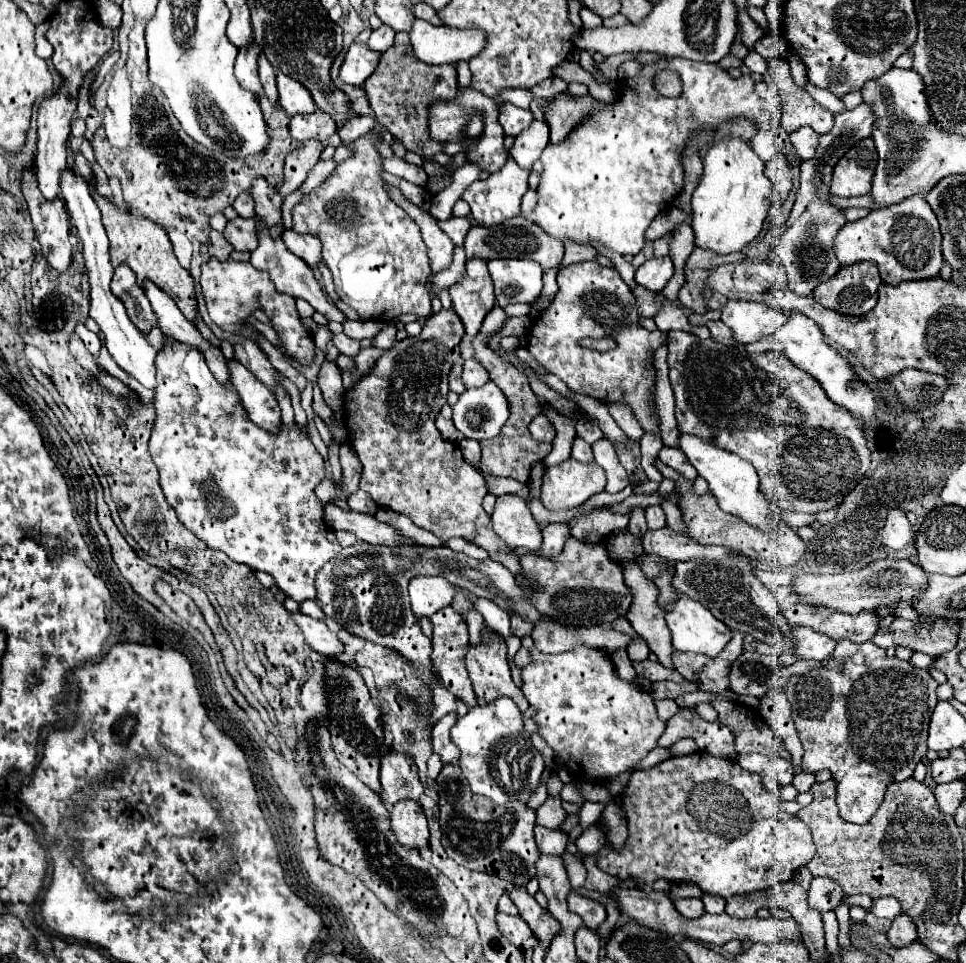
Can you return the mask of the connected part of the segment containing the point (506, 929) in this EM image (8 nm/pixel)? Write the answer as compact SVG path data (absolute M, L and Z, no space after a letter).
M497 913L497 927L515 947L523 947L523 943L533 937L529 925L521 917L511 917L511 915L505 915L505 913Z

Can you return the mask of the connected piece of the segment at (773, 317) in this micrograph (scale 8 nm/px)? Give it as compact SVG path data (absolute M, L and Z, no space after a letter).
M727 301L721 321L733 331L735 339L745 345L777 333L777 329L787 321L787 315L779 309L767 307L765 303Z

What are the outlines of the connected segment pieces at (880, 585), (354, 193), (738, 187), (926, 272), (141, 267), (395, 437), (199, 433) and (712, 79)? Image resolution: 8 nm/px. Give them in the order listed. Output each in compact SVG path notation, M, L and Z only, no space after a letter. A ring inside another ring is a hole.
M873 561L861 571L853 573L837 573L837 575L797 575L793 583L793 591L807 603L825 605L833 609L841 609L843 613L859 613L861 609L875 611L877 605L893 605L899 599L911 603L919 591L927 585L927 573L909 561Z
M373 129L371 133L359 137L357 141L347 143L347 147L351 149L353 155L351 155L349 159L345 159L343 163L339 163L337 169L327 177L327 181L325 181L321 187L317 187L311 195L303 197L303 199L293 207L293 229L299 229L301 233L317 235L317 237L321 239L321 243L323 243L323 259L325 259L327 267L329 267L331 273L333 273L335 291L337 291L339 299L341 299L343 303L351 305L351 307L359 313L359 317L361 317L363 321L371 321L371 319L377 319L377 321L391 321L391 319L397 319L399 315L405 315L405 313L415 313L421 321L425 321L427 317L431 317L431 297L429 297L429 293L427 293L427 289L425 289L425 281L427 281L427 277L429 277L429 273L431 273L431 265L429 265L429 257L427 257L427 245L425 245L425 241L423 241L423 237L421 237L419 225L403 211L403 207L399 207L399 205L389 197L389 191L385 189L387 183L385 183L383 177L381 177L381 173L383 173L383 159L381 159L381 155L379 155L379 151L377 151L377 143L379 143L379 141L381 141L381 131L379 131L379 129Z
M727 135L707 151L703 165L703 177L691 199L695 245L719 255L741 251L759 235L771 203L771 183L763 173L765 163L743 137Z
M909 197L887 209L875 209L855 223L847 223L837 233L833 251L839 251L841 265L875 261L887 285L937 277L943 265L939 223L923 197Z
M95 183L89 185L89 189L91 189L91 197L95 199L95 203L99 205L101 215L103 215L103 225L105 225L105 231L107 231L107 237L109 237L111 265L117 267L119 263L127 263L135 271L139 285L143 285L145 279L151 279L155 285L159 285L177 303L177 307L183 311L183 315L189 321L193 321L195 315L197 315L193 277L189 275L189 271L185 267L181 267L181 263L173 255L173 247L171 247L163 227L145 219L145 217L141 217L141 215L131 215L129 211L119 209L113 201L103 197L95 189Z
M441 309L429 321L425 321L421 335L407 337L387 349L375 363L373 371L357 381L345 399L345 427L349 431L349 445L357 453L363 473L361 489L367 491L379 507L407 515L417 527L423 527L447 541L449 537L461 537L469 543L483 547L491 559L503 563L511 573L519 571L519 557L513 555L505 543L495 535L491 517L483 511L481 501L487 495L485 479L475 467L465 463L461 449L441 437L435 427L435 417L447 401L447 375L453 361L459 357L459 343L465 335L461 319L453 309Z
M163 339L163 347L157 353L157 389L155 389L155 427L149 439L149 451L153 455L153 461L161 473L161 489L165 493L167 503L175 509L179 521L191 531L195 533L205 545L209 545L211 549L219 549L225 555L229 555L233 561L249 565L253 571L263 571L269 573L275 579L275 585L287 595L291 597L295 603L303 603L303 601L319 601L317 599L317 591L315 591L315 575L317 571L329 561L333 559L339 551L341 545L335 537L335 533L323 523L323 505L321 501L315 497L313 489L315 485L321 483L321 479L325 477L325 461L323 457L317 453L317 449L313 447L313 443L309 441L309 431L301 429L297 423L293 427L281 425L281 429L277 433L271 433L267 429L257 427L255 423L251 423L245 415L245 409L241 409L241 399L235 391L233 385L229 383L219 383L213 373L209 371L209 367L205 365L205 359L201 357L201 353L189 345L181 345L179 341L169 341Z
M669 59L653 65L645 65L641 75L633 81L621 83L623 93L619 101L611 103L611 109L587 117L563 143L549 143L541 155L543 173L537 187L537 205L535 205L535 223L561 241L575 241L579 245L591 245L593 241L619 255L637 255L645 245L645 231L651 221L667 207L669 199L681 193L683 189L683 167L679 161L681 149L687 139L693 135L697 125L717 127L721 121L731 117L749 117L757 123L759 129L769 129L771 115L767 101L759 99L753 91L755 81L751 77L731 79L727 71L713 63L695 63L687 59ZM669 65L671 71L677 71L683 83L683 93L677 99L663 97L653 83L653 77Z

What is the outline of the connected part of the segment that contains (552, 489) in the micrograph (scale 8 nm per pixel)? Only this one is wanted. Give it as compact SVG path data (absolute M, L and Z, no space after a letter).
M567 459L561 465L547 467L543 475L543 487L541 487L541 503L549 511L565 511L583 505L591 495L601 493L605 489L605 473L599 465L583 465L575 459Z

